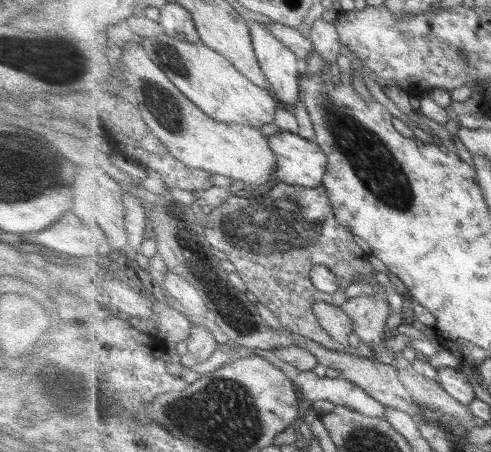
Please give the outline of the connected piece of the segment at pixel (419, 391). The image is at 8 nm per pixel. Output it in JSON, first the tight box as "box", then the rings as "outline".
{"box":[398,369,475,429],"outline":[[[398,369],[401,382],[411,392],[413,399],[427,409],[441,409],[445,414],[457,419],[461,425],[473,429],[475,414],[470,404],[461,403],[454,395],[451,395],[441,383],[427,379],[415,369]]]}

